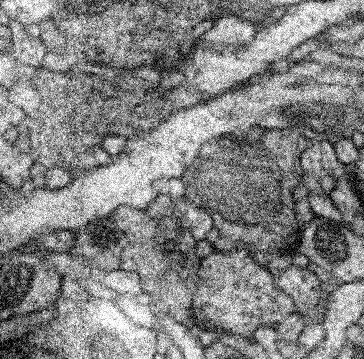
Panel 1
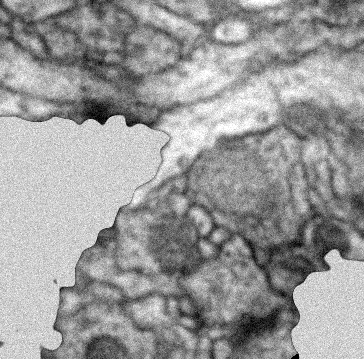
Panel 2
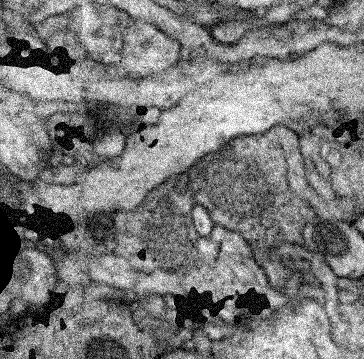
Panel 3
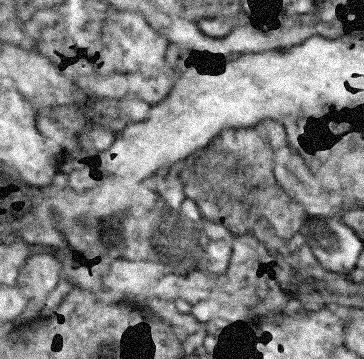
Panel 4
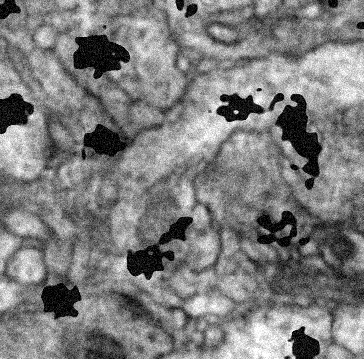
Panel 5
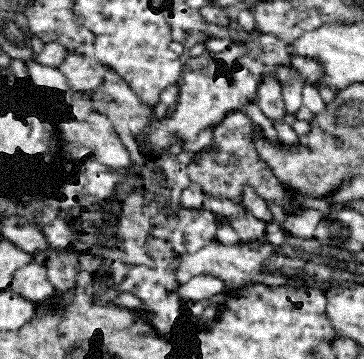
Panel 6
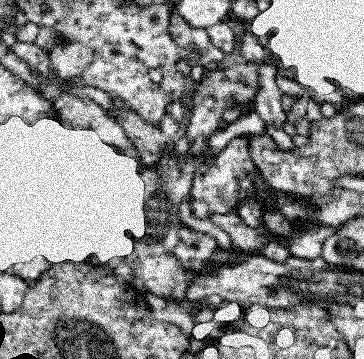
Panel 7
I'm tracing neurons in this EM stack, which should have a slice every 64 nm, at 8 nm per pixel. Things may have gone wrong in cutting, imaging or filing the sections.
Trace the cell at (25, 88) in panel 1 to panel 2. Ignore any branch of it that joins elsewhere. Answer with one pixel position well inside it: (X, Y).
(38, 108)

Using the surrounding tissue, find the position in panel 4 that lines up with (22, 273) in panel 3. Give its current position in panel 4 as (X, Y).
(34, 279)

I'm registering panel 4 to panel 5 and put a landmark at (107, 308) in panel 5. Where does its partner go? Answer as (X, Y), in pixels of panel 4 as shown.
(119, 314)

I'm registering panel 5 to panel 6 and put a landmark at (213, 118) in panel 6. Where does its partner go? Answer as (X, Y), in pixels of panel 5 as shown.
(219, 136)

